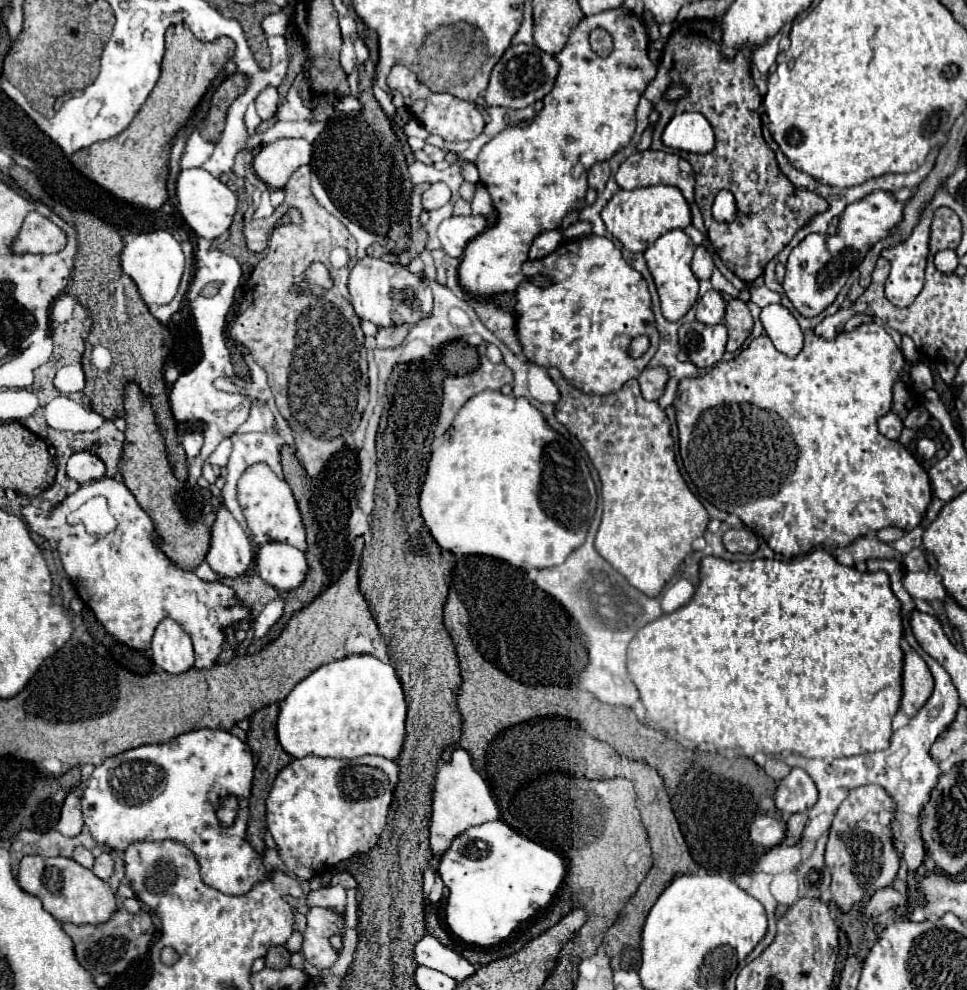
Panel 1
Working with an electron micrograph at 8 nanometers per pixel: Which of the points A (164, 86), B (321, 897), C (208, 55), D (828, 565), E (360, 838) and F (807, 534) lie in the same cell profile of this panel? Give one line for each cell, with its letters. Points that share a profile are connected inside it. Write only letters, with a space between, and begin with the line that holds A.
A C
B
D
E
F

